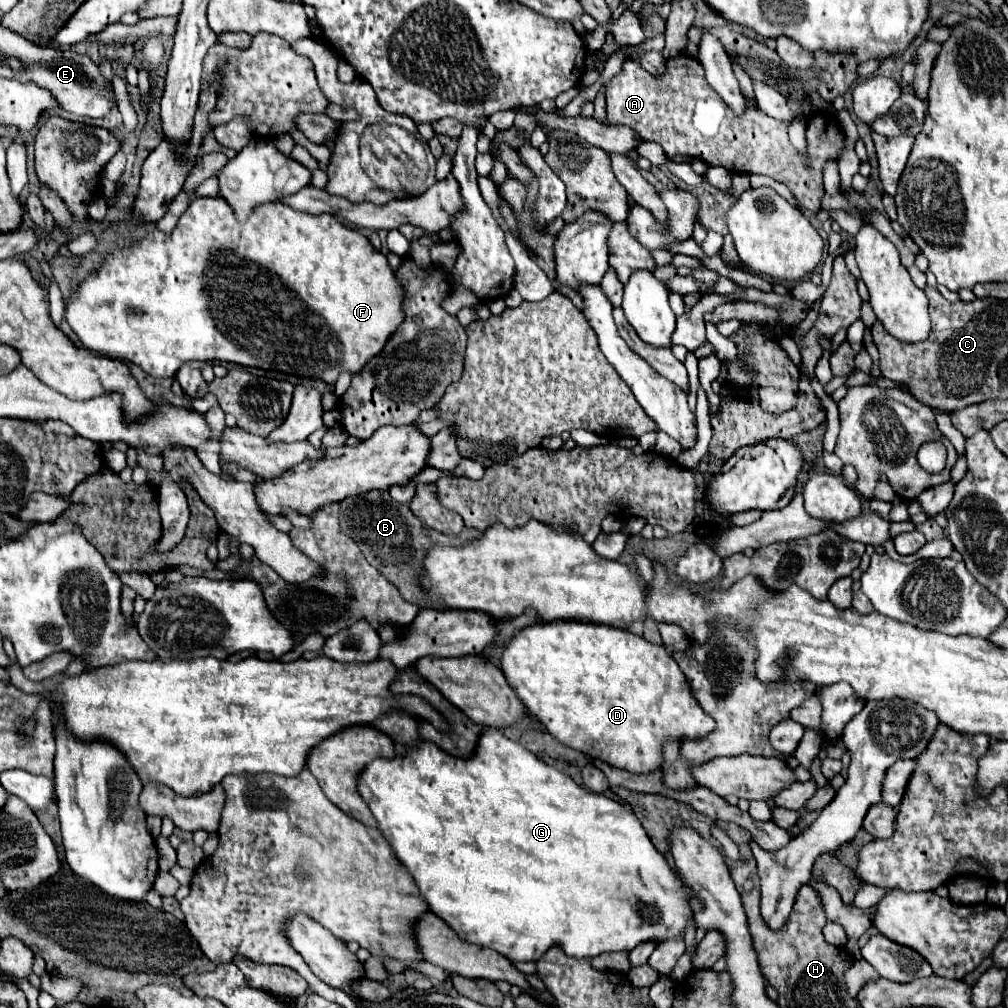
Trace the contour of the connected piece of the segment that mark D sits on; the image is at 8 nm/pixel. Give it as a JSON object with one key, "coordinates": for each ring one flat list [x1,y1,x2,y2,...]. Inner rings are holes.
{"coordinates":[[554,621,554,623,534,623,526,629,520,629,516,633,516,637,508,643,504,655,502,655,502,671,506,673,506,681,508,685,512,685,512,689,516,691,516,695,520,697,520,701,546,725,546,729,550,731,552,737,556,737,562,745,572,747,576,751,588,753,590,757,596,757,604,763,610,763,616,769,626,769,630,773,654,773,662,767,664,763,664,755,662,755,662,745,666,739,674,739,674,741,684,741,684,739,704,739,712,729,714,729,714,719,710,715,706,715,702,711,702,707,698,705,696,697,692,695,692,689,684,677,684,673,680,671,678,663,672,659,672,655,662,647,662,645,654,645,650,641,646,641,644,637,638,637,626,629,616,629,616,627,608,627,608,625,592,625,592,623,584,623,584,621]]}

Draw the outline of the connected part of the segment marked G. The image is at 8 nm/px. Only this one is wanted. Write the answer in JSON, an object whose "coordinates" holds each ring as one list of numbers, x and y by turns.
{"coordinates":[[488,727,482,733,476,755,468,761,456,759,428,741,422,741,418,749,410,749,406,757,374,759,362,771,358,779,358,789,368,803,372,815,376,817,382,835,392,845,398,861,412,873,432,913,442,917,460,935,460,939,474,945,490,947,500,955,508,957,510,961,538,961,550,947,560,947,568,957,576,959,590,959,610,951,630,951,644,941,662,943,674,937,684,937,688,921,694,919,694,911,690,907,690,899,694,897,694,893,680,881,680,877,668,865,666,857,660,855,660,851,652,845,650,837,646,835,644,827,632,811,624,809,618,801,602,793,598,795,586,791,565,773,536,759,536,755,532,755,526,747,506,739,498,729]]}

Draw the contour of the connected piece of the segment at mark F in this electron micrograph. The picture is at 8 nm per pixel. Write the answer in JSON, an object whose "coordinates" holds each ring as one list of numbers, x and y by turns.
{"coordinates":[[214,197,214,199,196,199,180,217,176,229,170,235,162,233,160,229,154,229,152,233,146,235,146,239,142,239,134,247,116,249,112,255,108,255,104,265,84,283,80,283,80,287,72,293,70,303,66,307,66,321,70,323,70,327,80,337,86,349,100,355,126,359,144,369,152,377,172,377,180,369,180,365,188,361,226,361,244,367,258,367,268,371,280,371,286,375,320,379,326,381,328,385,334,385,342,371,358,373,360,369,364,369,364,365,370,361,372,355,384,349,388,337,398,329,400,321,404,321,402,303,404,303,404,289,400,289,400,283,396,281,396,275,388,265,386,257,380,251,376,251,374,245,362,233,344,227,336,217,300,213,294,211,292,207,286,209,286,205,280,205,278,213,276,209,272,209,272,205,268,205,268,209,260,207,260,211,254,211,250,221,246,221,246,225,240,225,234,219,234,213,226,205,226,201]]}

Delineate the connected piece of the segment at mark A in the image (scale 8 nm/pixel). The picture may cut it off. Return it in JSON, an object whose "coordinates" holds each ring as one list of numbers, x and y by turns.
{"coordinates":[[680,53,676,59,668,59,666,63,666,73,662,77,652,77,646,69,642,69,640,63,636,61,624,61,622,71,612,77,610,81,604,83,604,93,606,93,606,113,608,113,608,123,610,125,628,125,634,129,642,141,654,141,658,143,666,155,690,155,696,159,706,161,708,165,720,165,728,169,730,173,758,173,758,175,768,175,780,183,784,183,792,195,798,199,798,203,812,213,820,211,820,197,824,195,822,187,822,165,826,161,836,161,846,135,842,133,840,125,836,123,834,117,830,117,828,111,816,111,808,123,806,123,806,143,808,143,808,157,812,163,812,169,806,169,798,151,790,145,788,141,788,127,782,121,776,121,768,115,764,115,760,109,748,107,746,113,738,119,732,117,732,111,728,105,724,105,722,97,708,85,704,77,704,69,698,59,690,57,688,53]]}

